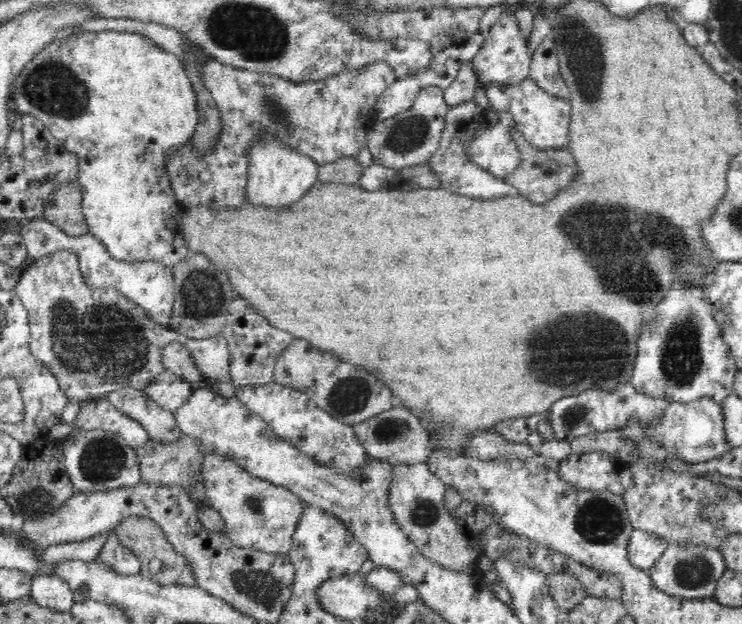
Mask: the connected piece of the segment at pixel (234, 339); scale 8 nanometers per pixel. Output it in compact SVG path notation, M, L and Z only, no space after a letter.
M238 298L229 306L226 326L221 336L227 341L230 350L231 377L233 384L266 384L274 379L275 364L281 353L290 345L293 337L270 325L262 316Z

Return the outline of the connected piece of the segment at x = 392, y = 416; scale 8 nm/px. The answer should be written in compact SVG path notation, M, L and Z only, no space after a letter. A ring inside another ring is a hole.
M397 404L392 410L370 418L370 420L354 424L353 427L365 452L394 465L402 464L402 462L408 464L410 462L427 462L432 453L433 446L426 428L412 412L400 404Z

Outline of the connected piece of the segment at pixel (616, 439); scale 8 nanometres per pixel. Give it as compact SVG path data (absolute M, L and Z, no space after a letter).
M619 430L595 432L572 440L571 452L574 454L608 452L610 456L617 456L630 462L632 454L636 452L636 442L624 438Z

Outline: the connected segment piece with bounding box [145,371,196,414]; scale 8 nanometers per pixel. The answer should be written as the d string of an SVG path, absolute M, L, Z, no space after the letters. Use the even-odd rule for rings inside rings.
M171 371L160 374L152 380L152 384L145 390L162 408L177 413L194 394L194 388L188 381Z

